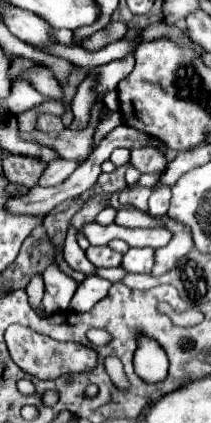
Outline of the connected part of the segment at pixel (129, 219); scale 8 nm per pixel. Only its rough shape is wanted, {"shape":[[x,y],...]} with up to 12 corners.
{"shape":[[119,210],[115,222],[127,228],[161,226],[141,210]]}

